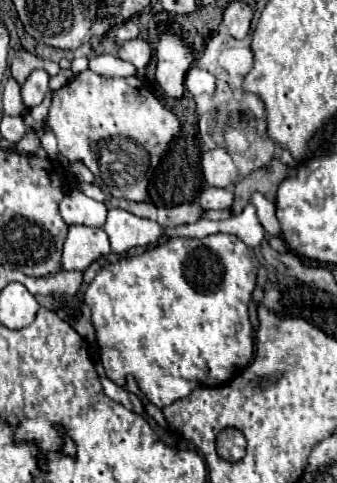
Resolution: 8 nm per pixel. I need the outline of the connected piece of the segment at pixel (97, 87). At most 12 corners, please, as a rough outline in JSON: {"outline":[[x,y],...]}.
{"outline":[[85,70],[47,126],[107,194],[143,202],[181,124],[141,78]]}

